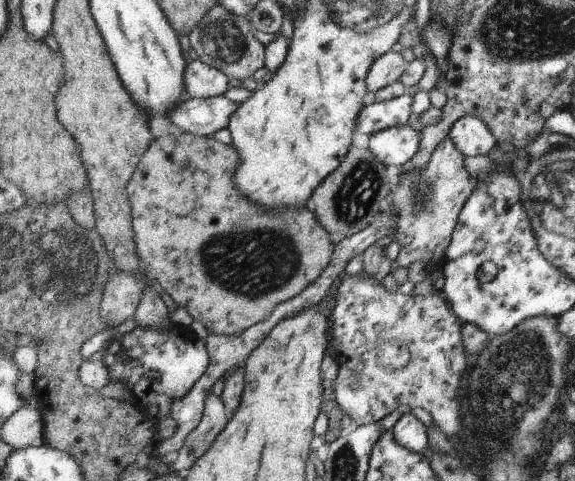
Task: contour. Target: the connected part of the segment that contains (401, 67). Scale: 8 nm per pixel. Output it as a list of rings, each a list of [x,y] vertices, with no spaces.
[[[391,50],[372,66],[367,78],[368,92],[378,92],[381,88],[400,81],[407,66],[402,54]]]

